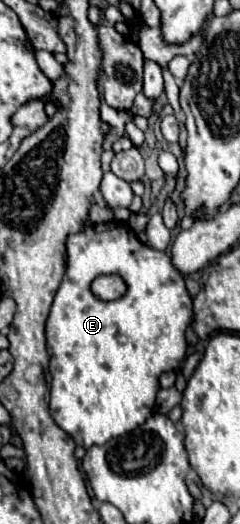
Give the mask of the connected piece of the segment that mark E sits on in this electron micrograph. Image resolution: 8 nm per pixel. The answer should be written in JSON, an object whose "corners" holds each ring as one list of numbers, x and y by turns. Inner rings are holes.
{"corners":[[113,221,111,223,89,225,83,231,75,233,75,235,69,235,67,237,67,269,65,269,63,281,57,289,57,295,53,299,51,313,49,313,49,319,47,319,47,349,49,349,49,355,51,355,49,371,55,377,51,381,51,415,53,415,55,423,59,423,59,427,63,427,63,431,67,431,75,439,75,443,85,447,85,449,89,449,93,445,103,445,113,437,119,437,127,431,133,431,133,429,141,427,147,421,147,417,153,415,153,411,155,411,155,397,157,397,157,391,159,391,159,375,165,373,165,371,177,369,179,363,185,357,185,349,187,349,185,331,187,331,189,321,191,321,191,295,185,287,183,275,173,267,171,257,165,251,157,251,157,249,141,243,125,225,119,225,119,223,113,223],[111,273,117,273,117,275,125,277,125,281,129,281,129,291,121,299,101,301,91,293,91,283,93,283,95,277,111,275]]}

